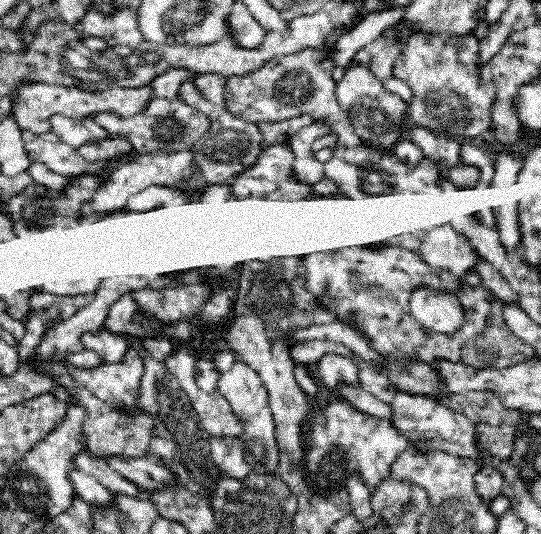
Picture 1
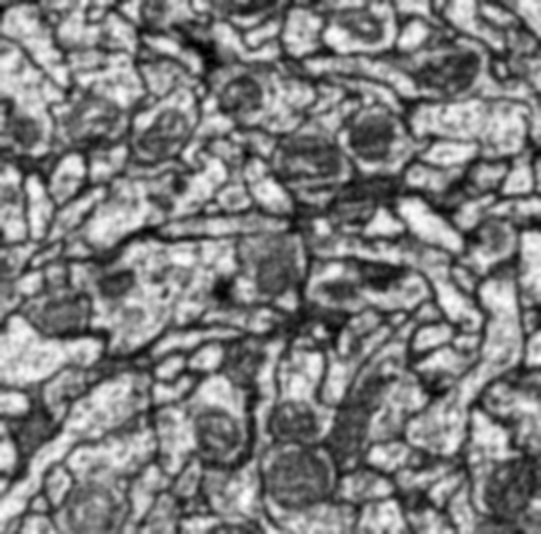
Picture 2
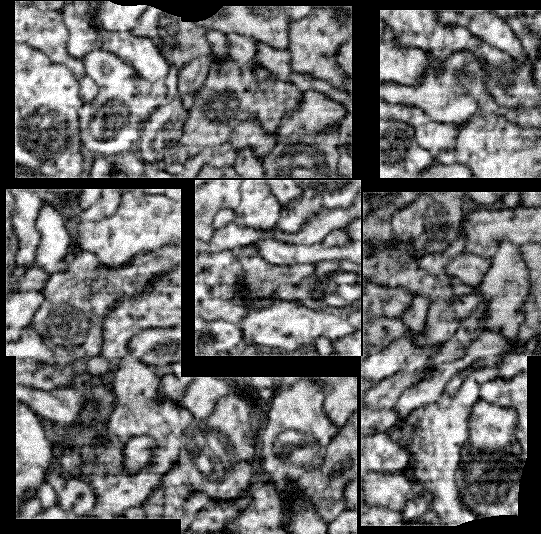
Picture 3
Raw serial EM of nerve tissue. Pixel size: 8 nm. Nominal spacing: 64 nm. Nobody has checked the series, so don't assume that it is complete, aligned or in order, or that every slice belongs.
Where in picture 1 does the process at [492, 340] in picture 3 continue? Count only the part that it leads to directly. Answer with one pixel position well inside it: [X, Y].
[88, 359]

